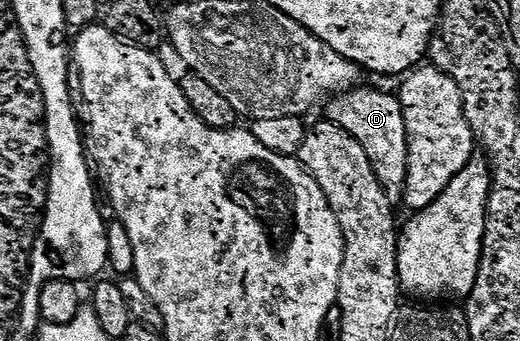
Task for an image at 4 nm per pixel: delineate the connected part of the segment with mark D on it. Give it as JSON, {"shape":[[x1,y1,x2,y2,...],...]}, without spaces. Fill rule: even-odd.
{"shape":[[357,86,348,92,339,93,327,101,327,119,337,124,346,134,350,134,366,150,374,174,393,206,399,205,404,198,406,174,408,173,408,135,402,106,395,95,379,92,376,88]]}

